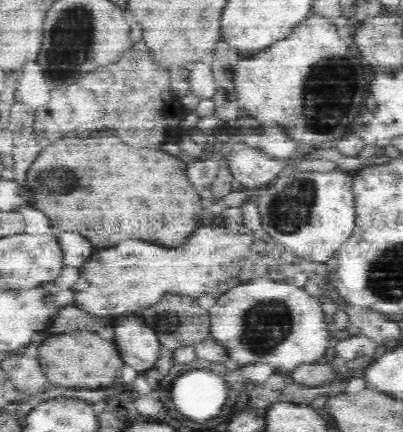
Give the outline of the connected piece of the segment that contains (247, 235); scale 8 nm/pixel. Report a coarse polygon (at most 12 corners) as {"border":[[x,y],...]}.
{"border":[[199,226],[179,247],[125,239],[72,287],[93,315],[249,279],[323,303],[327,262],[264,229]]}

